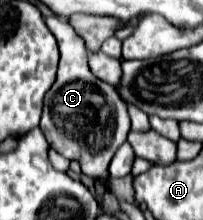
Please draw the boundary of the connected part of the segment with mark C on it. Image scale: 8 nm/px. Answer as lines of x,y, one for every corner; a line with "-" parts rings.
51,16
45,22
51,34
57,38
61,60
57,80
45,96
41,130
55,152
65,156
67,160
77,160
81,164
83,174
107,180
107,166
129,134
127,104
119,98
113,86
101,82
91,74
91,70
87,70
85,44
81,36
71,28
71,24
59,20
57,16

